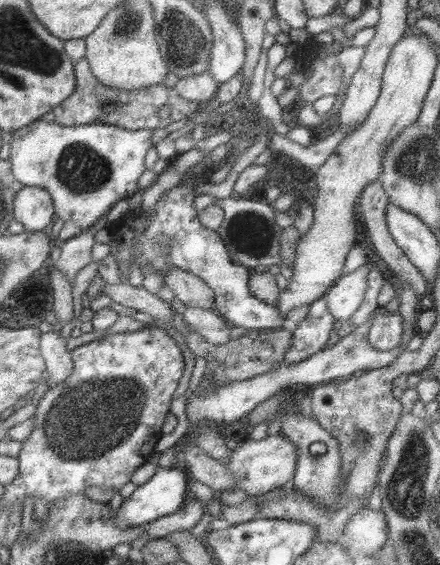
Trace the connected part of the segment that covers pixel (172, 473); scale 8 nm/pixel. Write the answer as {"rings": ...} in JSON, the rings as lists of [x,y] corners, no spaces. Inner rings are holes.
{"rings":[[[160,466],[158,473],[147,484],[139,486],[135,493],[123,502],[119,508],[117,522],[123,527],[142,526],[184,510],[187,506],[188,488],[191,487],[191,484],[188,485],[188,478],[191,478],[191,475],[188,476],[185,469]]]}

